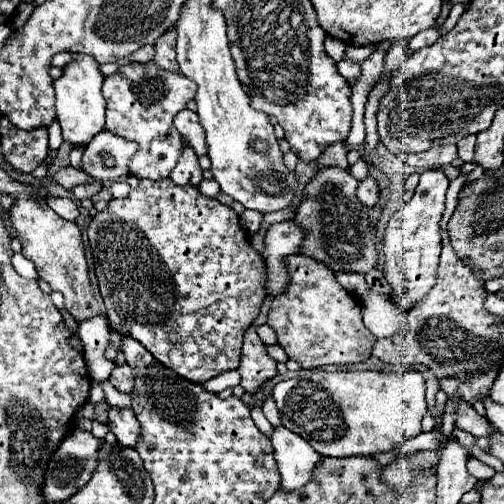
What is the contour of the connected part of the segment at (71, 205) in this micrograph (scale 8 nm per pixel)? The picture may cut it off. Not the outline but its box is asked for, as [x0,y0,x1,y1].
[47,196,79,220]

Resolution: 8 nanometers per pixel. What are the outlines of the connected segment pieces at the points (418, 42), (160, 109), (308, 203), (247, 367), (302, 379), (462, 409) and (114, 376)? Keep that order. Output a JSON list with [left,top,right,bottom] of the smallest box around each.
[[409,26,441,52],[103,64,195,180],[293,166,377,274],[237,324,277,392],[273,370,427,456],[453,402,489,436],[109,362,133,394]]

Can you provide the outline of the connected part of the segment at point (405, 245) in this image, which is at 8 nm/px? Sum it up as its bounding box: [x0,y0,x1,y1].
[383,168,449,312]

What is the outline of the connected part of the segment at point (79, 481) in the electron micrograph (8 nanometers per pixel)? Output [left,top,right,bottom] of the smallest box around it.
[43,430,101,502]

